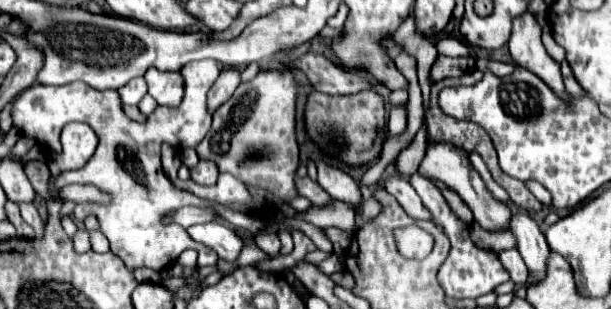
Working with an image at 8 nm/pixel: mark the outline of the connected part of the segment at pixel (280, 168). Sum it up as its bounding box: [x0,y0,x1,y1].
[195,71,299,203]

